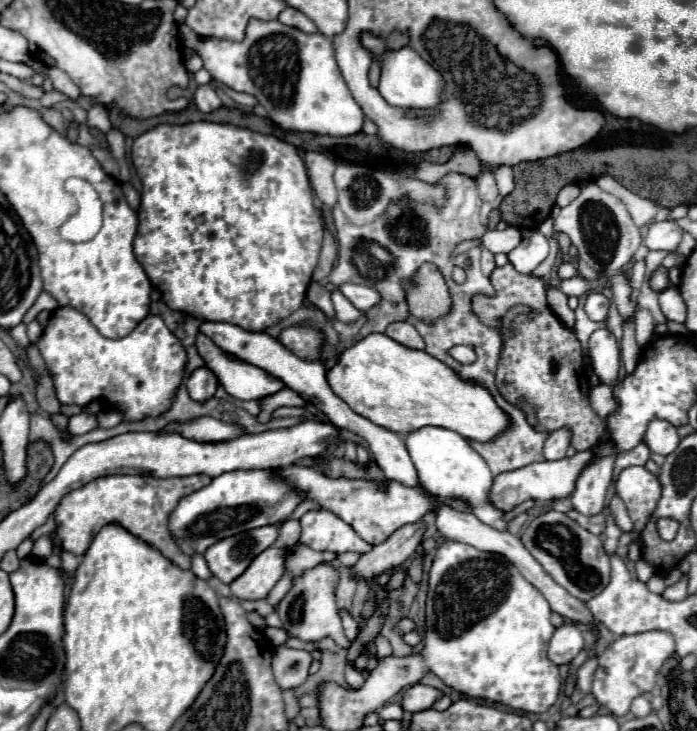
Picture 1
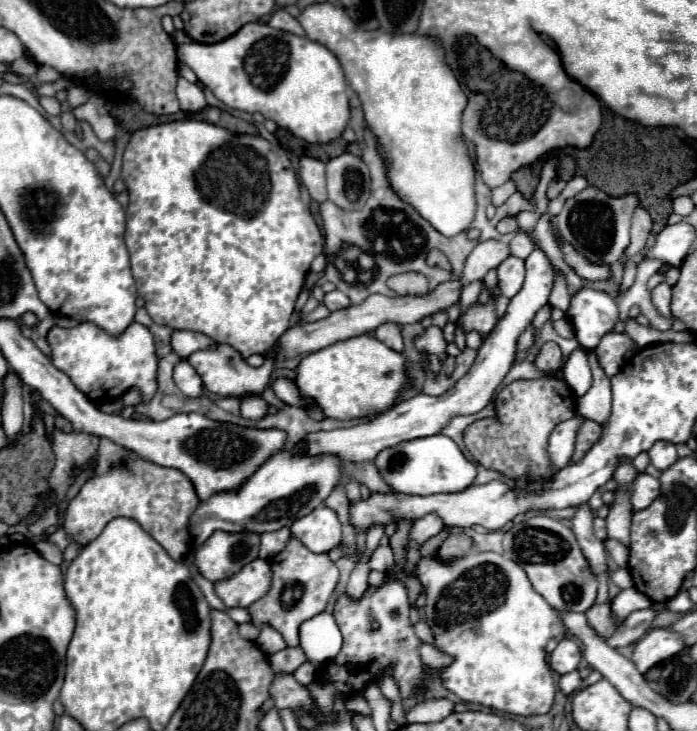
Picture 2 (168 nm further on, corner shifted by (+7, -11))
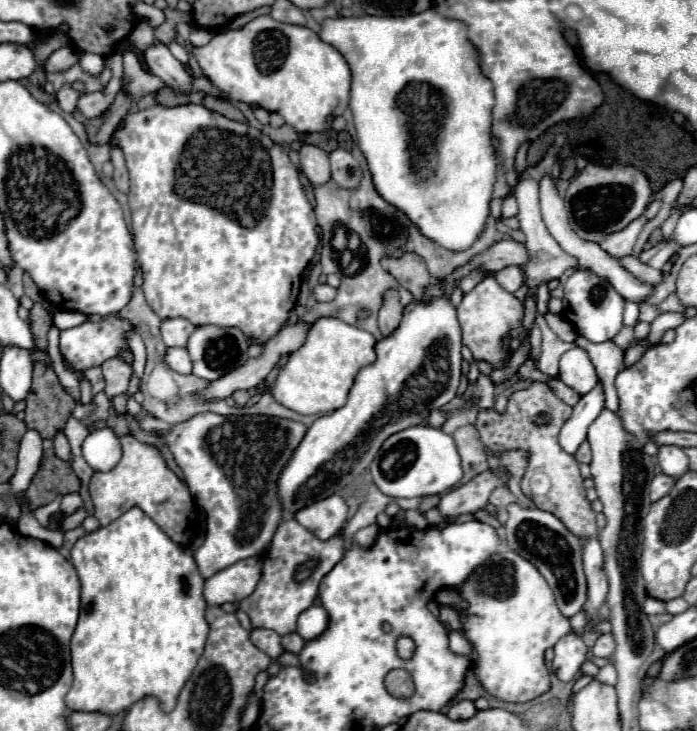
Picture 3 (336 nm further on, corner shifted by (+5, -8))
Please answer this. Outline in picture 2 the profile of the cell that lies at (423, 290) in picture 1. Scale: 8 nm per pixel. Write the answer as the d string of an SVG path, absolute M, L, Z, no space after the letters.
M403 273L393 275L387 281L387 287L393 289L397 295L427 295L429 283L421 273Z

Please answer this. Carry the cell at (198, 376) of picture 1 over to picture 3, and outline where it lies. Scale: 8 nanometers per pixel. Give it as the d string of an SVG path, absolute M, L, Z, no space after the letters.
M167 348L165 362L169 364L171 370L179 374L191 374L191 360L185 348Z

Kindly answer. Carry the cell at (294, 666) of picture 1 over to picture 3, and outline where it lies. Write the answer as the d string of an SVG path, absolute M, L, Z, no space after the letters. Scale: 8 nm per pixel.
M291 632L289 636L283 636L283 638L281 638L281 646L283 646L283 650L293 652L293 654L299 654L299 650L303 648L303 644L305 644L305 640L303 640L297 632Z

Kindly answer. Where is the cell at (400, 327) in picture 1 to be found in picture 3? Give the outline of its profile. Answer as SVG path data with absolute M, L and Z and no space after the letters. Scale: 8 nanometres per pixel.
M389 288L389 292L383 294L383 304L379 310L379 328L383 336L391 334L397 328L401 320L401 312L403 312L403 306L399 302L399 290Z

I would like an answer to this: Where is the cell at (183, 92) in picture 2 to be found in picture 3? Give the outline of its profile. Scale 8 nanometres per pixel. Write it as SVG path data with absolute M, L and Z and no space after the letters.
M153 42L141 52L147 68L151 74L163 78L169 88L175 92L193 92L191 88L191 74L185 70L185 66L169 52L169 48L163 42Z

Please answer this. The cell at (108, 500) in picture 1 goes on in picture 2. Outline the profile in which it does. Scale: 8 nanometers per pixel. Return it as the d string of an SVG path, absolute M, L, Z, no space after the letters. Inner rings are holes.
M101 439L97 453L97 469L69 503L63 529L71 541L85 547L95 537L99 537L99 533L111 519L127 517L137 521L167 551L171 559L181 561L187 551L191 551L191 535L187 531L187 521L197 505L197 491L181 471L159 467L115 445L109 439ZM121 459L125 459L127 463L123 467L117 467Z

